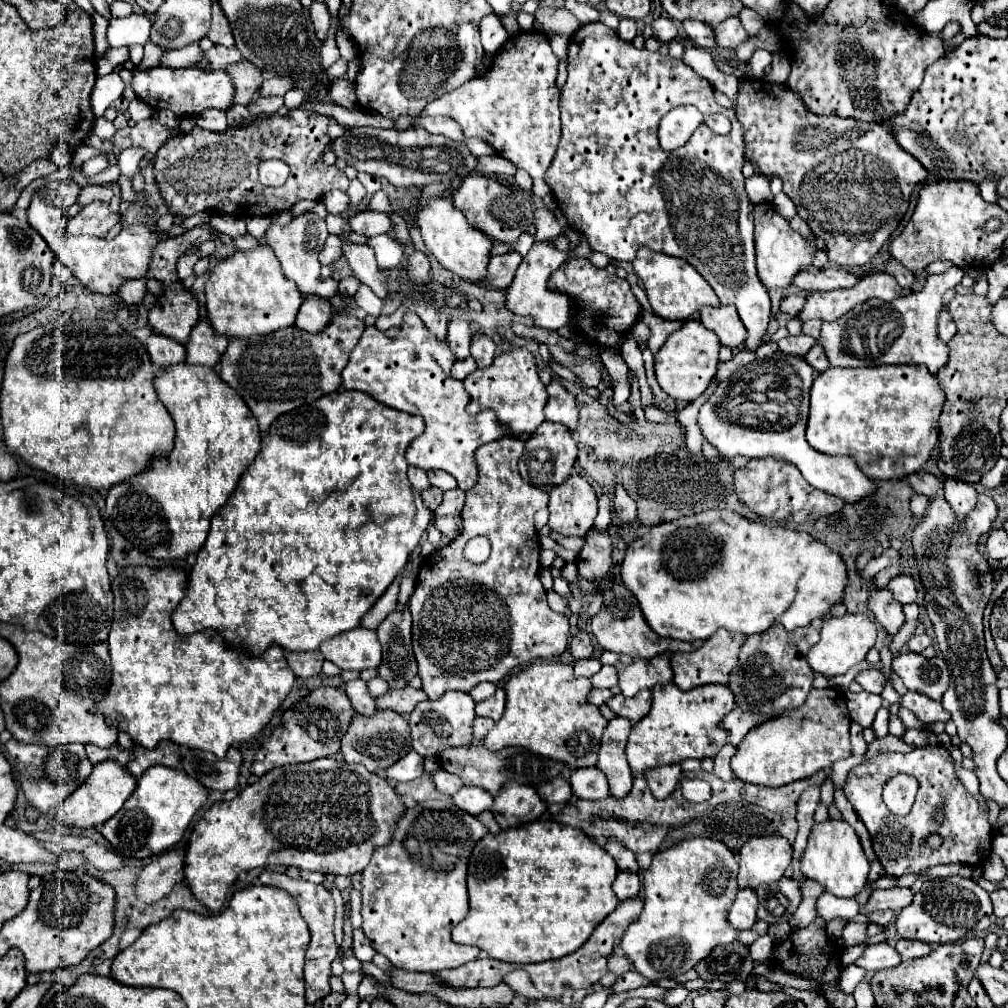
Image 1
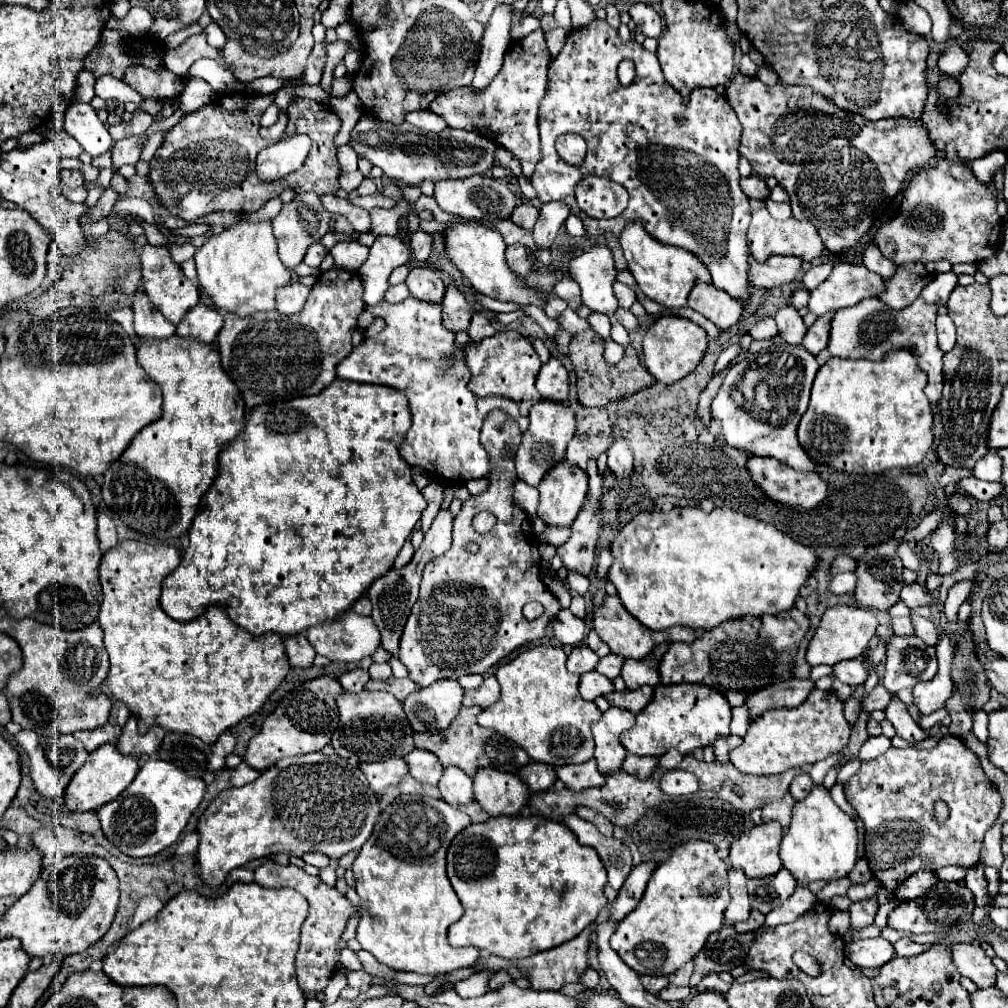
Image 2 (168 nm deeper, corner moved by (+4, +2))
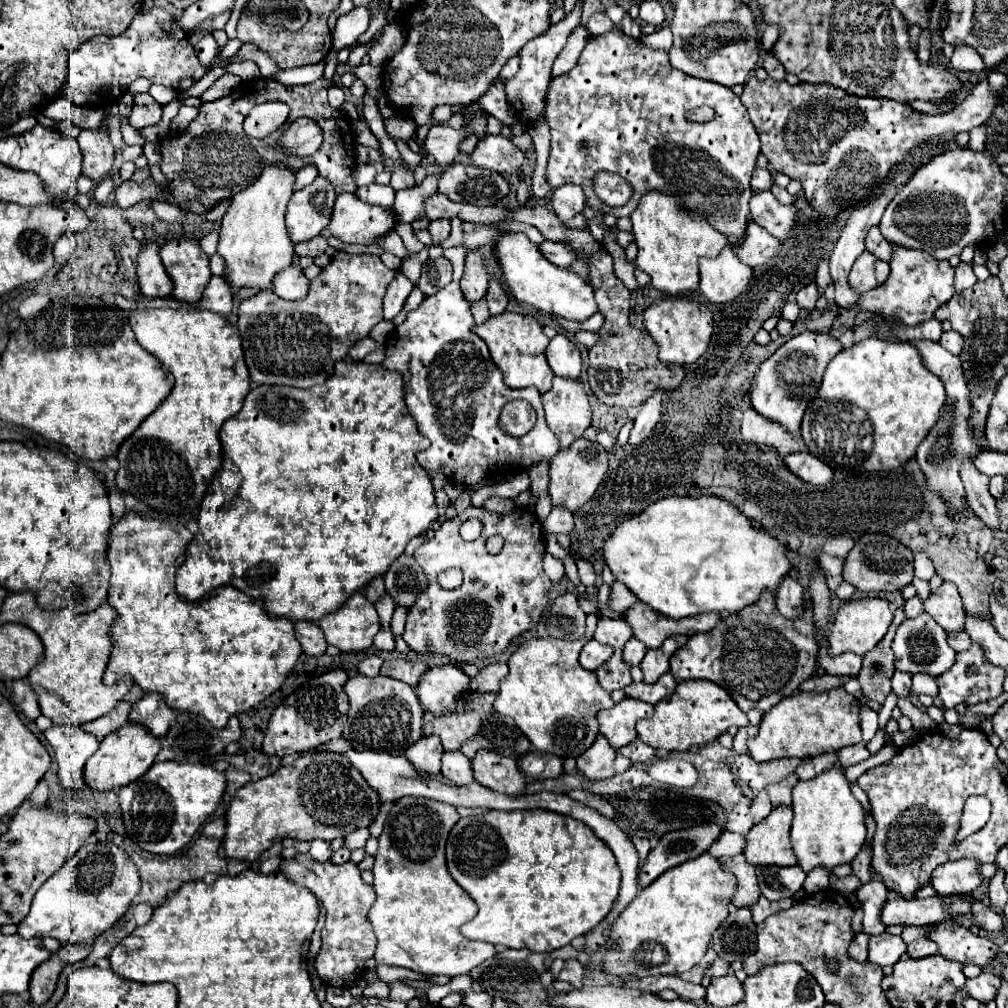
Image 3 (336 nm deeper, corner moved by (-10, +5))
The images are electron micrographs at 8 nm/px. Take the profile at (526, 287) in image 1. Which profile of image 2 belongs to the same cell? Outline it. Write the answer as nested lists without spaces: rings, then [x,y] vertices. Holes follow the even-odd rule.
[[[549,201],[541,207],[539,219],[533,227],[533,237],[539,247],[551,247],[555,243],[559,227],[565,223],[569,213],[571,213],[569,207],[565,207],[565,203],[557,203],[557,201]]]

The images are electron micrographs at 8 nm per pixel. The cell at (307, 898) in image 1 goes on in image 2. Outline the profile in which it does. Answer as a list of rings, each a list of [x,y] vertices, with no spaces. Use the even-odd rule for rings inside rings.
[[[267,861],[255,869],[255,881],[269,889],[291,887],[299,891],[309,901],[309,917],[301,927],[301,947],[297,951],[297,981],[303,991],[323,991],[337,971],[337,943],[345,931],[349,917],[357,911],[355,905],[337,891],[337,887],[329,887],[319,877],[307,875],[301,867],[295,865],[279,865],[275,861]]]

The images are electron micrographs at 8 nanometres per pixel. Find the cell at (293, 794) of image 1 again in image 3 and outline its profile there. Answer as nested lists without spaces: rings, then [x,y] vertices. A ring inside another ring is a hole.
[[[313,752],[299,756],[295,762],[281,766],[275,774],[261,778],[257,782],[249,782],[237,790],[235,798],[227,806],[227,832],[223,838],[223,848],[227,858],[255,862],[259,854],[269,850],[277,840],[293,836],[293,840],[325,840],[331,842],[333,838],[345,838],[349,832],[359,828],[369,828],[369,824],[379,814],[379,794],[375,788],[367,784],[367,780],[351,766],[351,762],[343,754],[335,752]]]

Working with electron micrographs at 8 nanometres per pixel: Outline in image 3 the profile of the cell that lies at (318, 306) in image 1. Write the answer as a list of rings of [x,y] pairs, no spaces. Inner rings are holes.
[[[293,264],[291,268],[285,268],[275,276],[275,288],[273,292],[281,296],[283,300],[303,300],[309,290],[309,280],[303,274],[303,268],[299,264]]]

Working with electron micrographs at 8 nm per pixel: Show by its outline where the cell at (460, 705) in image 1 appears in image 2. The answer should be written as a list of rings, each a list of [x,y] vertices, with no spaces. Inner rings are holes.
[[[439,679],[433,683],[433,687],[423,687],[417,693],[409,695],[409,699],[403,701],[407,719],[415,731],[441,731],[447,729],[449,723],[457,717],[463,701],[463,687],[453,679]]]

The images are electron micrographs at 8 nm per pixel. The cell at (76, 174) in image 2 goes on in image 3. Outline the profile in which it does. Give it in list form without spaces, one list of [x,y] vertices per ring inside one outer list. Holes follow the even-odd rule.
[[[107,118],[103,122],[103,132],[83,130],[77,138],[83,152],[83,176],[91,178],[93,182],[101,182],[105,178],[115,158],[115,148],[109,142],[105,126],[107,126]]]

